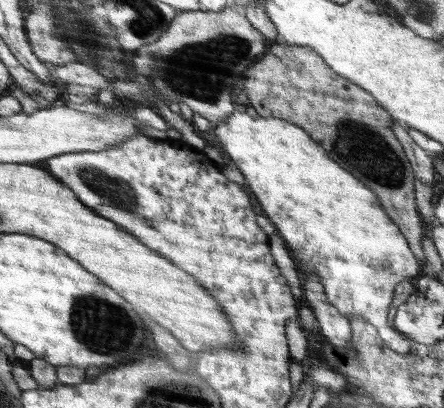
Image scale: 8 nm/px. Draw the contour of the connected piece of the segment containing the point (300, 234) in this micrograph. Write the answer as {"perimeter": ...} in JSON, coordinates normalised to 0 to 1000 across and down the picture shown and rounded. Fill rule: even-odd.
{"perimeter":[[[541,265],[484,309],[486,336],[505,358],[511,390],[543,417],[588,510],[624,554],[660,632],[673,637],[669,650],[673,662],[682,662],[680,686],[691,674],[714,674],[739,738],[773,775],[813,777],[831,787],[876,853],[917,868],[926,848],[921,828],[881,801],[872,782],[890,701],[912,681],[935,676],[950,654],[917,581],[865,517],[851,480],[795,426],[768,412],[687,316],[655,297],[633,294],[628,284],[583,284],[570,287]]]}

